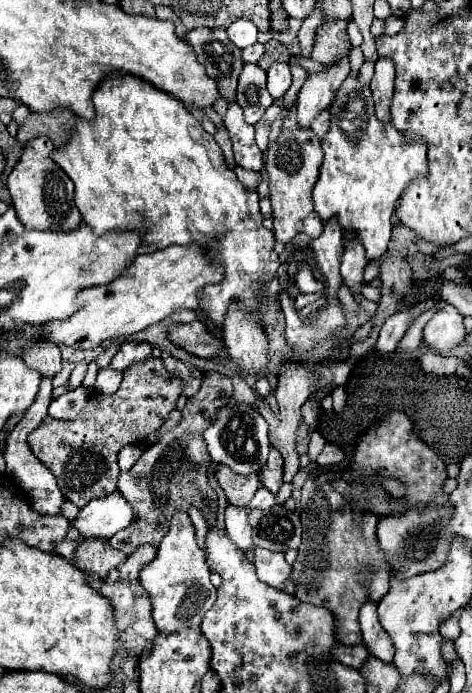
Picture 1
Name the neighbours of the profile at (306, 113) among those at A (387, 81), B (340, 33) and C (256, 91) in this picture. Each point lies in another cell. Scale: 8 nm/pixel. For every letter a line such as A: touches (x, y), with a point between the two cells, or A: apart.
A: apart
B: touches (337, 60)
C: apart

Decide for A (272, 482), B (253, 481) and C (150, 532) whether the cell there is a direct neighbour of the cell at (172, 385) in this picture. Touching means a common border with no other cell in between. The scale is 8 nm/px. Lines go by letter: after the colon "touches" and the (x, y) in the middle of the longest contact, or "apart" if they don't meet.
A: apart
B: apart
C: touches (117, 480)

